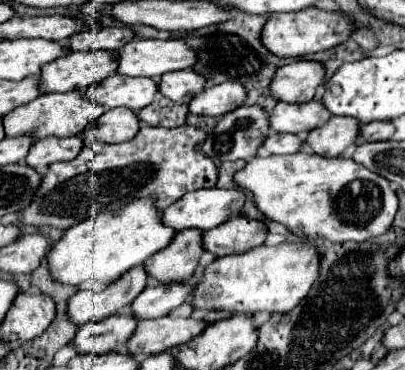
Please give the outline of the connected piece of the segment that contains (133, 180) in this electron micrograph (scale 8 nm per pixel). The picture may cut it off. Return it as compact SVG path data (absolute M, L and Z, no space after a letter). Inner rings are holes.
M142 124L140 132L128 142L86 146L74 160L50 164L40 192L36 192L32 204L22 212L22 222L30 226L72 228L86 218L118 210L150 194L156 196L156 206L162 212L186 192L216 186L218 170L214 162L198 150L198 144L204 140L206 132L190 124L180 128Z

